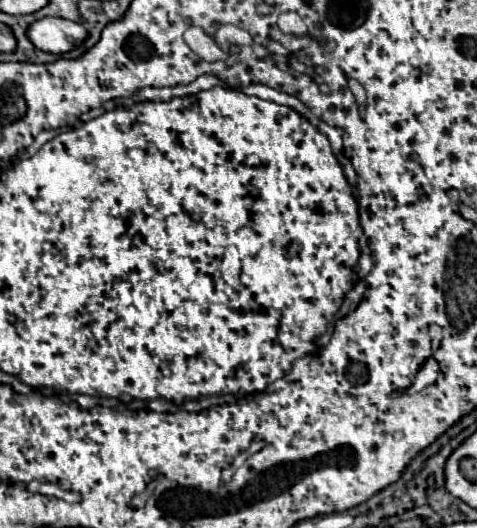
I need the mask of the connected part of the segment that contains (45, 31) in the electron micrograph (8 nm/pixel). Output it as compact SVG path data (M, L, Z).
M44 17L30 25L28 37L40 51L64 55L76 49L88 37L88 31L80 23L68 19Z

